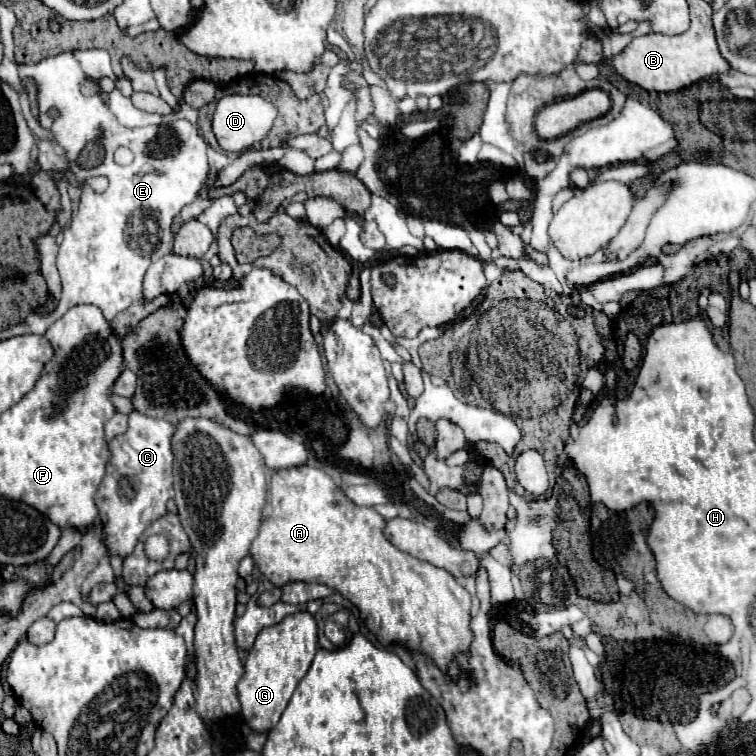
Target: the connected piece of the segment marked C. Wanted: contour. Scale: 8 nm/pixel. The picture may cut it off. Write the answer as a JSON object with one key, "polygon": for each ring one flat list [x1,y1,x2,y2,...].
{"polygon":[[132,411,126,433,114,437,108,443,110,461,106,475,112,477,106,477,104,487,96,491,96,507,100,513,100,523,104,525,104,537,108,537,110,555,126,557,128,553,132,553,146,527,166,513,166,503,174,497,172,487,174,431,176,427,164,419]]}

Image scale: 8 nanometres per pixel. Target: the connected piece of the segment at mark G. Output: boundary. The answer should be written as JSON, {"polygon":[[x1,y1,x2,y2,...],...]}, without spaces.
{"polygon":[[308,611,288,615,284,621,262,629,256,637,252,651,244,663,244,677,238,683,238,699,242,705,242,717,252,731,268,733,286,709,296,685,306,675,316,651,316,621]]}

